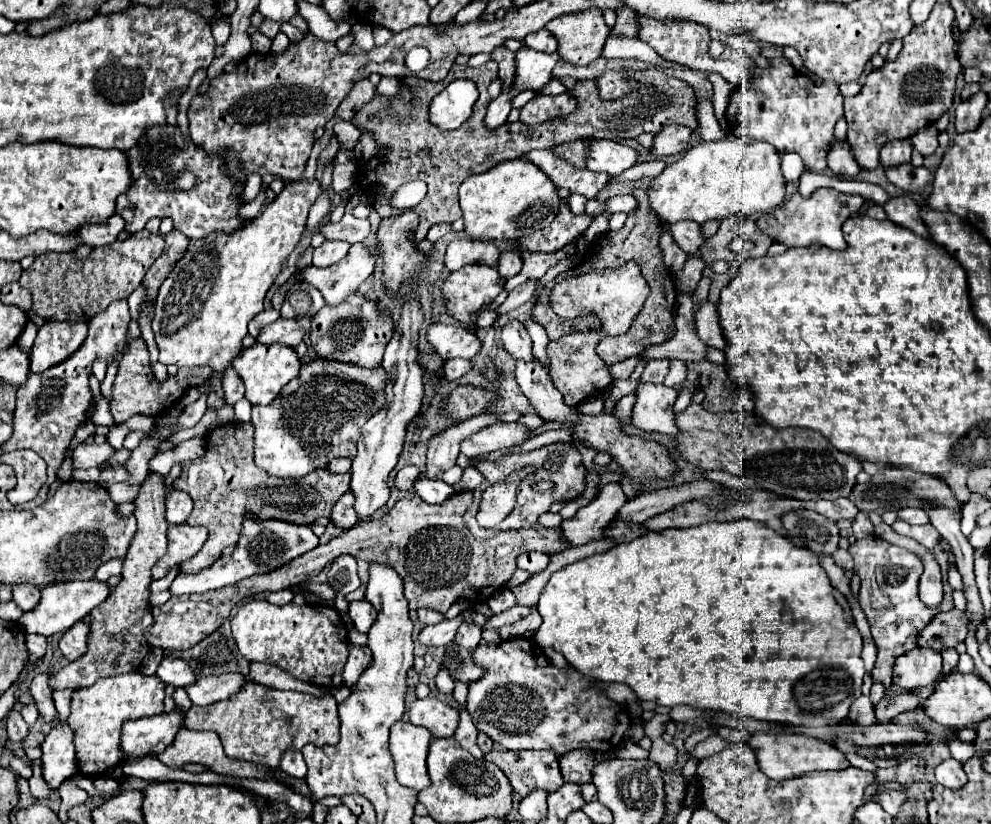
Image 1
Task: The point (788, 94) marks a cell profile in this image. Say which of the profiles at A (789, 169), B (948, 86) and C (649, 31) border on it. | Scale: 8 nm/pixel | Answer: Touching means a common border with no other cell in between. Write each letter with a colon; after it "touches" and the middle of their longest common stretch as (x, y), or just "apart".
A: touches (801, 157)
B: touches (842, 106)
C: touches (745, 77)

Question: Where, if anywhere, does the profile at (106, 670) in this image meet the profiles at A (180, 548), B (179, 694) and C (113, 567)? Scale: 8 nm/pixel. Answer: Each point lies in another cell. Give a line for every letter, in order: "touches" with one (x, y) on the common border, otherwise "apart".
A: touches (163, 555)
B: apart
C: touches (122, 566)

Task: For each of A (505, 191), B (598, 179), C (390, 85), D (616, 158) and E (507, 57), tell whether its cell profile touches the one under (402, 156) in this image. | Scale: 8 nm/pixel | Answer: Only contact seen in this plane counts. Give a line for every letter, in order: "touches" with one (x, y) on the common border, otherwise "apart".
A: touches (479, 173)
B: touches (536, 149)
C: touches (389, 95)
D: touches (603, 138)
E: touches (498, 66)

